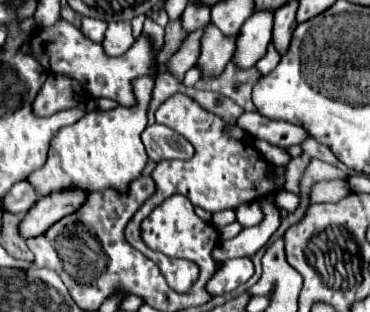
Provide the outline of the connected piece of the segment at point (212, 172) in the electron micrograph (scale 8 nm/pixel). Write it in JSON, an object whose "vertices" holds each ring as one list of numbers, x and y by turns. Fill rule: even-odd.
{"vertices":[[175,93,173,97,169,97,157,109,155,117,157,117,157,123,163,123,169,129,179,131,187,141,191,141,191,145,195,147,195,155,189,161,171,159,171,161,157,163,157,167,151,173,151,177,155,181,155,193,139,207,139,211,127,223,125,237,127,237,129,245,133,245,143,255,147,255,161,269,161,273,167,279,169,287,173,287,179,293,185,293,185,291,191,289,191,285,195,283,195,279,199,275,197,265,191,263,191,261,185,261,185,259,171,259,171,257,167,257,163,253,151,251,143,243,143,239,141,239,141,221,157,205,161,205,167,197,177,195,177,193,179,195,187,195,194,206,201,207,209,213,223,211,223,209,219,209,219,205,227,205,227,209,233,209,233,205,239,207,239,205,243,205,247,201,257,201,257,199,269,197,269,195,273,195,273,193,277,193,277,191,283,189,285,167,271,165,255,147,247,145,241,139,235,139,235,137,227,135,225,133,225,125,227,123,221,117,205,111,189,95]]}

